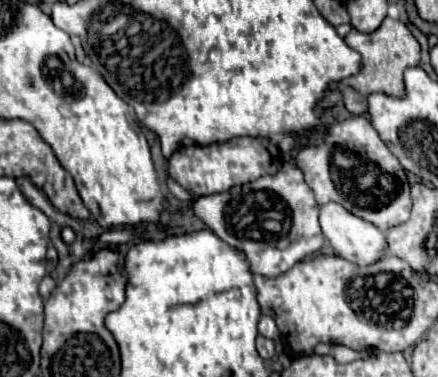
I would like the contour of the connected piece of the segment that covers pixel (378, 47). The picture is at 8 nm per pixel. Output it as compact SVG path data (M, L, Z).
M386 18L376 32L362 34L362 32L352 28L346 34L344 40L350 48L360 52L362 62L364 62L364 70L358 76L350 76L350 78L344 80L346 86L352 86L354 90L362 92L364 96L374 94L374 92L382 92L382 94L388 94L388 96L394 96L394 98L406 96L404 70L420 66L420 44L412 36L412 32L406 28L406 24L402 24L400 20Z

